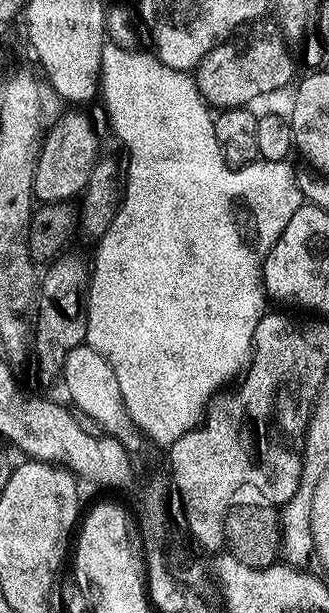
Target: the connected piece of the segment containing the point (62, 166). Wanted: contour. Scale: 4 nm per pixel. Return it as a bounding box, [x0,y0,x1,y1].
[32,113,101,202]

